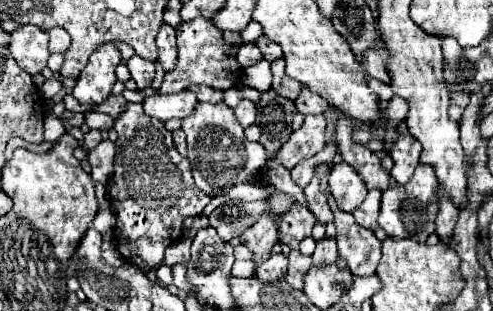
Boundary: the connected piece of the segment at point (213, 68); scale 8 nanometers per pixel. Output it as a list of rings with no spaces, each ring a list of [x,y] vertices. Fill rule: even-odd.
[[[195,19],[191,23],[181,23],[177,27],[177,47],[179,47],[179,63],[175,71],[167,73],[157,95],[171,95],[187,89],[193,83],[205,83],[215,89],[231,89],[239,83],[241,67],[237,63],[237,45],[229,45],[223,41],[223,33],[207,19]]]

